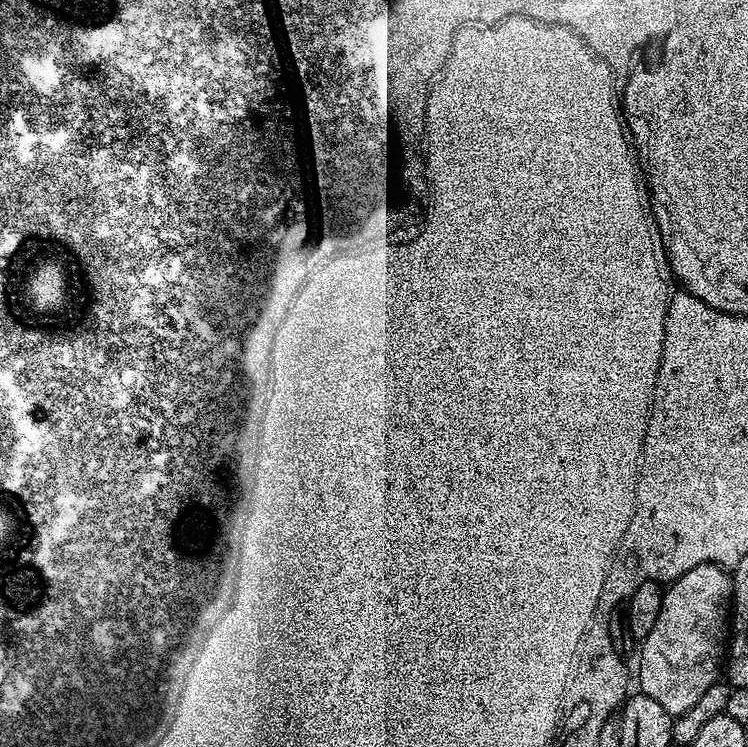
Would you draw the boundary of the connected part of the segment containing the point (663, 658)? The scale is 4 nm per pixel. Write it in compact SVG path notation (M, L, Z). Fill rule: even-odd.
M699 564L664 588L662 610L654 630L638 648L640 688L662 710L675 718L682 715L710 686L717 683L726 652L726 625L730 620L732 577L718 564Z

